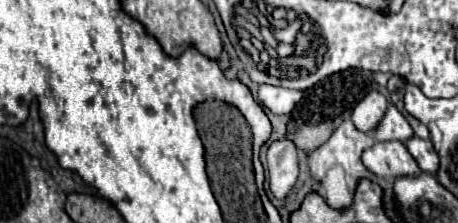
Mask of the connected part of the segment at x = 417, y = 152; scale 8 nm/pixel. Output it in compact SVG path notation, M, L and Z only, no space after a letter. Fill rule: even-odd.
M412 136L410 140L406 140L406 148L410 148L410 154L414 156L414 160L420 164L420 168L424 172L436 174L438 170L438 154L432 146L432 140L422 140L418 136Z

